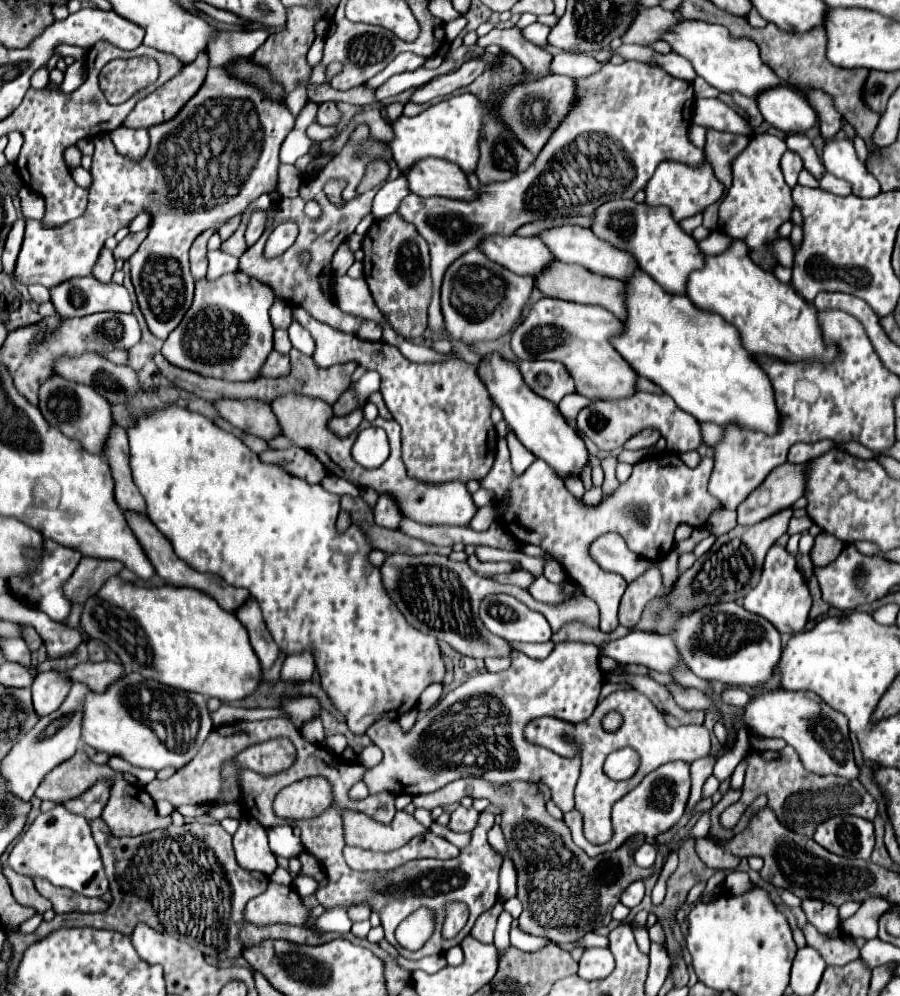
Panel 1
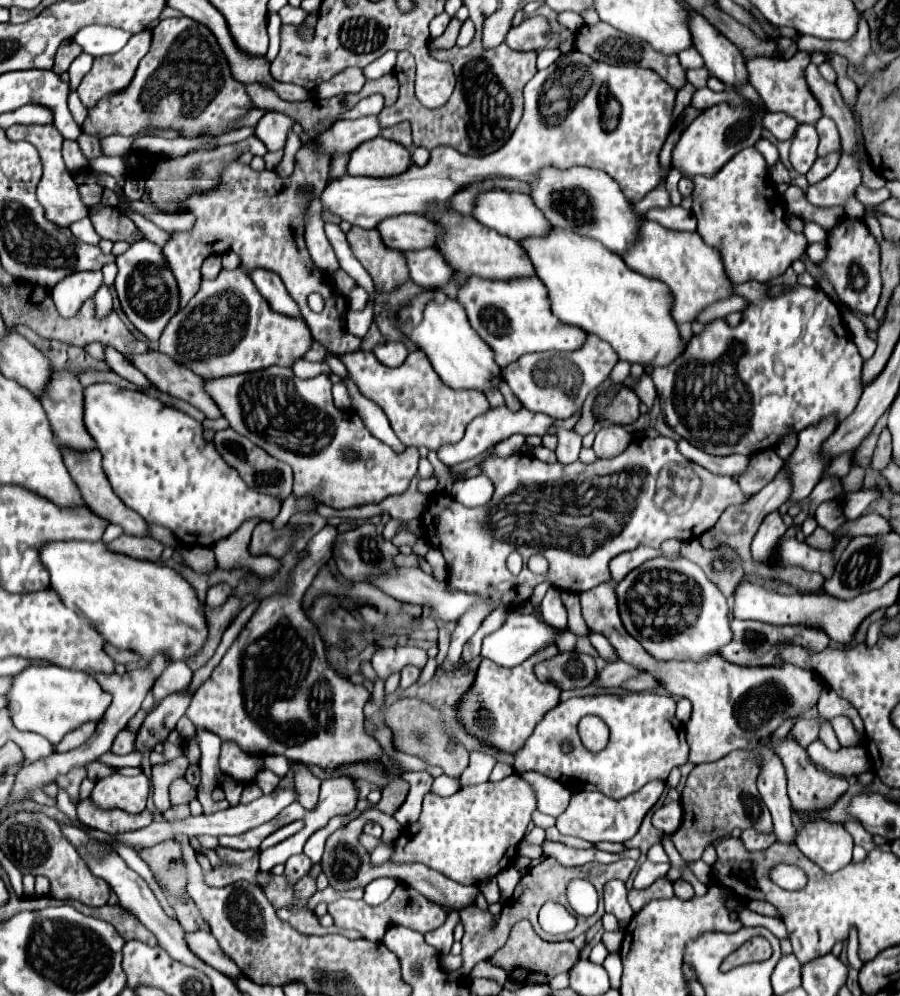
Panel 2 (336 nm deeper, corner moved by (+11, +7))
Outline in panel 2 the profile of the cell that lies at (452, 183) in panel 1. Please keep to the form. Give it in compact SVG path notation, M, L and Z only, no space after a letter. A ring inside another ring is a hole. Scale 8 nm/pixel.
M384 137L370 139L350 153L348 173L366 177L392 177L404 173L412 165L410 151Z

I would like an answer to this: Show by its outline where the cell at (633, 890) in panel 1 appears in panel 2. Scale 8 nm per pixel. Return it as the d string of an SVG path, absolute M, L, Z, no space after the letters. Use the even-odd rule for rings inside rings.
M612 879L612 881L608 881L604 885L604 905L606 905L606 913L616 915L616 919L618 921L624 921L624 923L628 923L634 917L634 911L628 905L626 895L628 895L626 885L620 879Z

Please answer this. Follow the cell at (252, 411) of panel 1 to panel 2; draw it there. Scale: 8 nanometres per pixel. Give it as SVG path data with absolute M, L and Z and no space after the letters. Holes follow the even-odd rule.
M148 351L136 357L128 357L136 369L140 369L148 381L172 397L184 399L198 407L208 419L220 419L222 411L214 399L204 391L204 379L192 373L188 367L178 365L160 351Z

